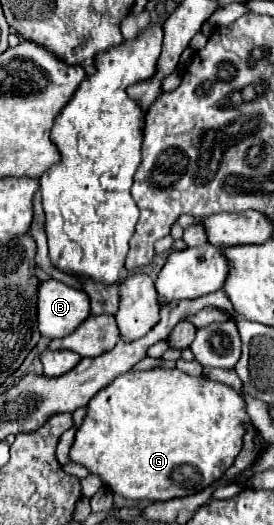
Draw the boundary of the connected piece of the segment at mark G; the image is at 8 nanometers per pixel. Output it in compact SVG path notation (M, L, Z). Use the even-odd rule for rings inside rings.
M178 368L126 372L98 392L82 426L76 432L70 458L98 474L114 494L130 500L172 500L198 494L218 482L242 450L246 424L250 422L242 396L226 384L210 378L194 378Z

